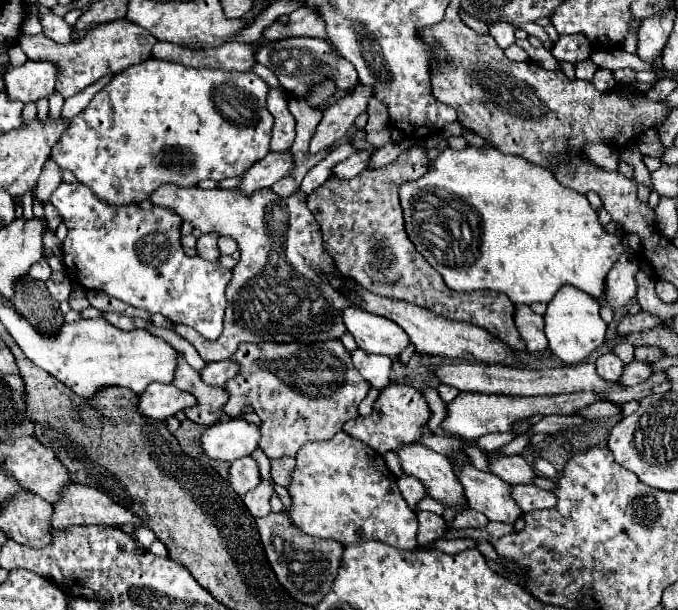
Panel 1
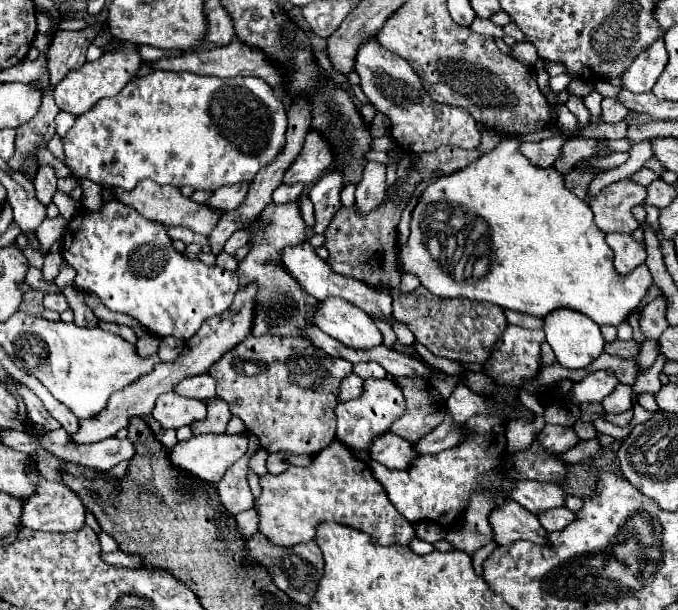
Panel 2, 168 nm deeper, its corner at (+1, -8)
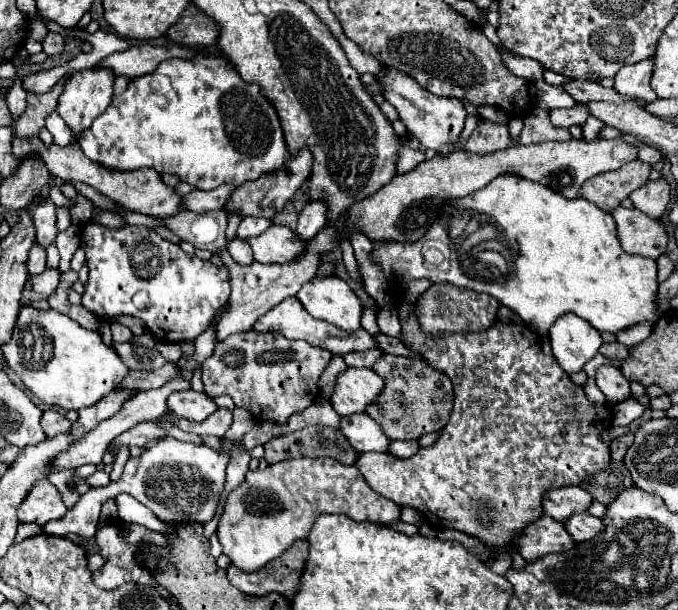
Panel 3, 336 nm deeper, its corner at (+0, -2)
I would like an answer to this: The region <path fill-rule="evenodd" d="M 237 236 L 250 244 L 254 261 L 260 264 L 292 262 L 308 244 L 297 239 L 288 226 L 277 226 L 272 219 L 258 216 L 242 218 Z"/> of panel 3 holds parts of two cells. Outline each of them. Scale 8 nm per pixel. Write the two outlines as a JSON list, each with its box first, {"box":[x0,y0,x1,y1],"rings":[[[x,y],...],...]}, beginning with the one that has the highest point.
[{"box":[237,216,273,241],"rings":[[[248,216],[241,219],[237,229],[237,236],[246,241],[247,238],[259,236],[259,234],[269,229],[271,225],[273,225],[273,220],[270,218]]]},{"box":[246,224,308,264],"rings":[[[277,224],[271,225],[259,236],[247,238],[246,242],[251,246],[254,261],[260,264],[292,262],[308,244],[297,239],[296,233],[288,226]]]}]

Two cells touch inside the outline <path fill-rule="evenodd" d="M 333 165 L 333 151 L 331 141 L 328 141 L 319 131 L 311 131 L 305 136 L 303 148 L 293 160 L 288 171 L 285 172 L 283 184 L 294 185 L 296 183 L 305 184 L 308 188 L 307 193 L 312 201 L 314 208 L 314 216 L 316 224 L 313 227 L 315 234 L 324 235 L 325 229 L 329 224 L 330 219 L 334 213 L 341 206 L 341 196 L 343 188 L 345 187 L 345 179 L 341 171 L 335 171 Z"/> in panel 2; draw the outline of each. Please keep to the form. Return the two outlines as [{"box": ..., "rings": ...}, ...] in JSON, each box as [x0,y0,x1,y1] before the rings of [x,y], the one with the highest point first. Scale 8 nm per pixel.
[{"box":[283,131,333,188],"rings":[[[311,131],[305,136],[303,148],[285,172],[283,184],[305,184],[307,188],[319,180],[323,173],[332,168],[333,151],[328,141],[319,131]]]},{"box":[307,168,344,235],"rings":[[[330,168],[308,188],[307,193],[312,201],[316,219],[316,224],[313,227],[315,234],[324,235],[330,219],[341,206],[340,193],[344,187],[343,173]]]}]

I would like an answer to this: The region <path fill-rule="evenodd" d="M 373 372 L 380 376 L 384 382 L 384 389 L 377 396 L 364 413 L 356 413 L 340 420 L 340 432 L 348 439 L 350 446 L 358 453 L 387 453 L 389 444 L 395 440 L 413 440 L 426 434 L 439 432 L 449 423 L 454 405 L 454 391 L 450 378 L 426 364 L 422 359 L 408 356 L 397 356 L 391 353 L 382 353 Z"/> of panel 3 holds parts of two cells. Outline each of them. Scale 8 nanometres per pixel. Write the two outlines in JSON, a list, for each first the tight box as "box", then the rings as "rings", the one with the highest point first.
[{"box":[365,353,454,440],"rings":[[[382,353],[373,372],[384,382],[384,389],[367,408],[365,414],[381,426],[390,440],[413,440],[439,432],[449,423],[454,405],[454,391],[450,378],[426,364],[422,359]]]},{"box":[340,413,392,453],"rings":[[[356,413],[340,420],[340,432],[358,453],[387,453],[392,440],[368,414]]]}]

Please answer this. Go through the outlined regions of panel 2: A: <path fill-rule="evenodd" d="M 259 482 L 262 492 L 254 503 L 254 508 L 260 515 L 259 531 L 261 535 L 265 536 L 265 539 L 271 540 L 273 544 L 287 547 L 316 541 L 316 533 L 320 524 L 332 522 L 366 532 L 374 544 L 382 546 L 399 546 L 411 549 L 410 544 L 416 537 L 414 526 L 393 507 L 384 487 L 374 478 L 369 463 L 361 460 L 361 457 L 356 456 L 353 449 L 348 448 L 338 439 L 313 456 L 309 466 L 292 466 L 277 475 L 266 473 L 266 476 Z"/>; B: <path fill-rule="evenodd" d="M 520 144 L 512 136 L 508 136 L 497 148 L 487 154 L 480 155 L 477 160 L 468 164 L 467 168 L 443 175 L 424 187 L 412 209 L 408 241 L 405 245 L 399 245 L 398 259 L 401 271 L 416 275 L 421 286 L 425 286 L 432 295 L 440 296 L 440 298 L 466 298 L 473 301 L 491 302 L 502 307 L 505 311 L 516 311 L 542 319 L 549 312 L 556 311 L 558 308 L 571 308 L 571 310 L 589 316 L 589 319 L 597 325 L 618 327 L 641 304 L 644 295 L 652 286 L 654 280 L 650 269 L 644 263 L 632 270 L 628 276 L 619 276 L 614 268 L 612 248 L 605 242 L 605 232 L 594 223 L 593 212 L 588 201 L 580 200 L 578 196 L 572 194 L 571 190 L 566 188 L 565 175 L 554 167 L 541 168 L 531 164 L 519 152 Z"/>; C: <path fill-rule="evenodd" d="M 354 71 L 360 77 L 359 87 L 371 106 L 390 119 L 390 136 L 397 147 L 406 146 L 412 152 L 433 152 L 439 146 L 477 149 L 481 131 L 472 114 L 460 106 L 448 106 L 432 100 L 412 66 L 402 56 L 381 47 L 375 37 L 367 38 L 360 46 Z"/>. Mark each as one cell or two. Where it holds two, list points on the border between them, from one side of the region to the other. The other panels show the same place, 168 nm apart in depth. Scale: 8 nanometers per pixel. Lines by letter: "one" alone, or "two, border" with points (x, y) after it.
A: one
B: one
C: one

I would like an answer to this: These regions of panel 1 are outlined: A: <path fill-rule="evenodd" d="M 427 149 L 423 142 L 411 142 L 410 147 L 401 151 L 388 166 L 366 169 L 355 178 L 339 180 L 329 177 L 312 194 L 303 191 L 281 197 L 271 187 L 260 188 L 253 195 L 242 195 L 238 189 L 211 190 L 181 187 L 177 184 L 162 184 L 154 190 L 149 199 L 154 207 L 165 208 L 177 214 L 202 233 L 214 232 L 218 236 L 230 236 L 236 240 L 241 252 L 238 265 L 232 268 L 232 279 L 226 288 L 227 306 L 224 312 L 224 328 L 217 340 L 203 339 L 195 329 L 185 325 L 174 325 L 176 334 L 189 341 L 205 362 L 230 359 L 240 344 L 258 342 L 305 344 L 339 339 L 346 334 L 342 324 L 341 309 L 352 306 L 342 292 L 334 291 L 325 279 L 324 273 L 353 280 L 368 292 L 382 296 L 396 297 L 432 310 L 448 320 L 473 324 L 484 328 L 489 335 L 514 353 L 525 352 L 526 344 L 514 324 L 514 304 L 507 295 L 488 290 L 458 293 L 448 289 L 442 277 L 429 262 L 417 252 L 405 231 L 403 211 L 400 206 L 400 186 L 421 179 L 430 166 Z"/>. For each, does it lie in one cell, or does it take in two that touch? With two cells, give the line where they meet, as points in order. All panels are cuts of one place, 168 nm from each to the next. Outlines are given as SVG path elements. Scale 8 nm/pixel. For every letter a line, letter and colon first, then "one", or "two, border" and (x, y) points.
A: two, border (308, 194), (306, 196), (306, 207), (320, 228), (323, 250), (342, 276)

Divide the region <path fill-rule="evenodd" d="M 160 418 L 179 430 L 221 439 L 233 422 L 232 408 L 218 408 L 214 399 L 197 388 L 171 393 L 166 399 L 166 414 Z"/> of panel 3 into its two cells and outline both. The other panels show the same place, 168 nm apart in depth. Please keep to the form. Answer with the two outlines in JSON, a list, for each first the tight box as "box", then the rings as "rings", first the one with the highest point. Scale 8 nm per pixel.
[{"box":[166,388,218,422],"rings":[[[197,388],[173,392],[166,399],[166,411],[194,422],[202,422],[216,410],[218,407],[214,399]]]},{"box":[160,408,233,439],"rings":[[[218,408],[202,422],[194,422],[194,420],[189,420],[188,418],[175,416],[170,411],[166,411],[166,414],[162,414],[160,418],[163,418],[165,422],[169,422],[169,424],[173,424],[173,426],[177,426],[179,430],[192,432],[197,436],[218,436],[221,439],[224,439],[233,422],[232,408]]]}]

